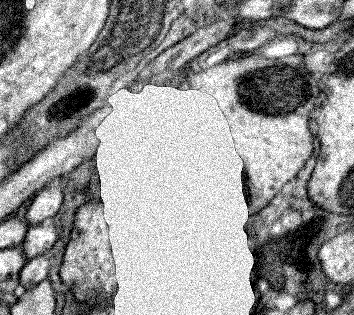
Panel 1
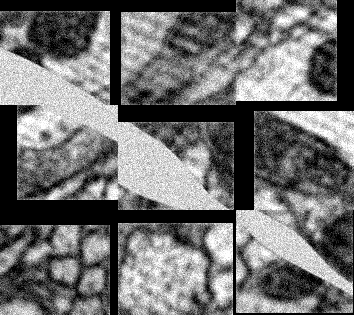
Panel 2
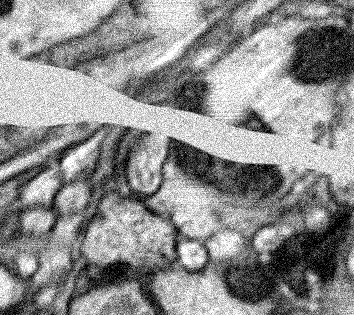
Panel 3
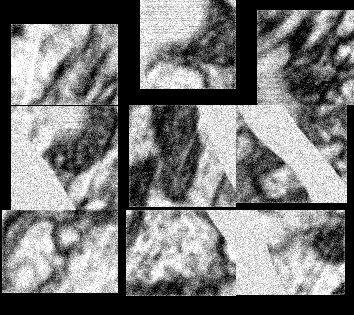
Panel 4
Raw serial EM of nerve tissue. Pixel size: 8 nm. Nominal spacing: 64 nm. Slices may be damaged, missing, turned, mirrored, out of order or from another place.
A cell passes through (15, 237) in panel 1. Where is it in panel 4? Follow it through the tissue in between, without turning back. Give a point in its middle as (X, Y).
(352, 22)

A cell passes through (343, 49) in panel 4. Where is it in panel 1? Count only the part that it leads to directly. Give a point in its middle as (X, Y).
(3, 266)

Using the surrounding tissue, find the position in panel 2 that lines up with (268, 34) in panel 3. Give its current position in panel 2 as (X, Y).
(291, 48)

